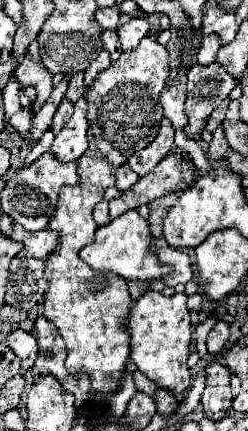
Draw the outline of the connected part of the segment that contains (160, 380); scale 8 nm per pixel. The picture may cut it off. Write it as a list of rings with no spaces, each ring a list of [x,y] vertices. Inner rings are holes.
[[[147,290],[129,314],[129,334],[131,334],[131,360],[137,370],[141,370],[149,380],[169,392],[185,392],[191,386],[191,372],[187,358],[191,354],[191,318],[185,306],[185,294],[163,296],[161,292]]]

